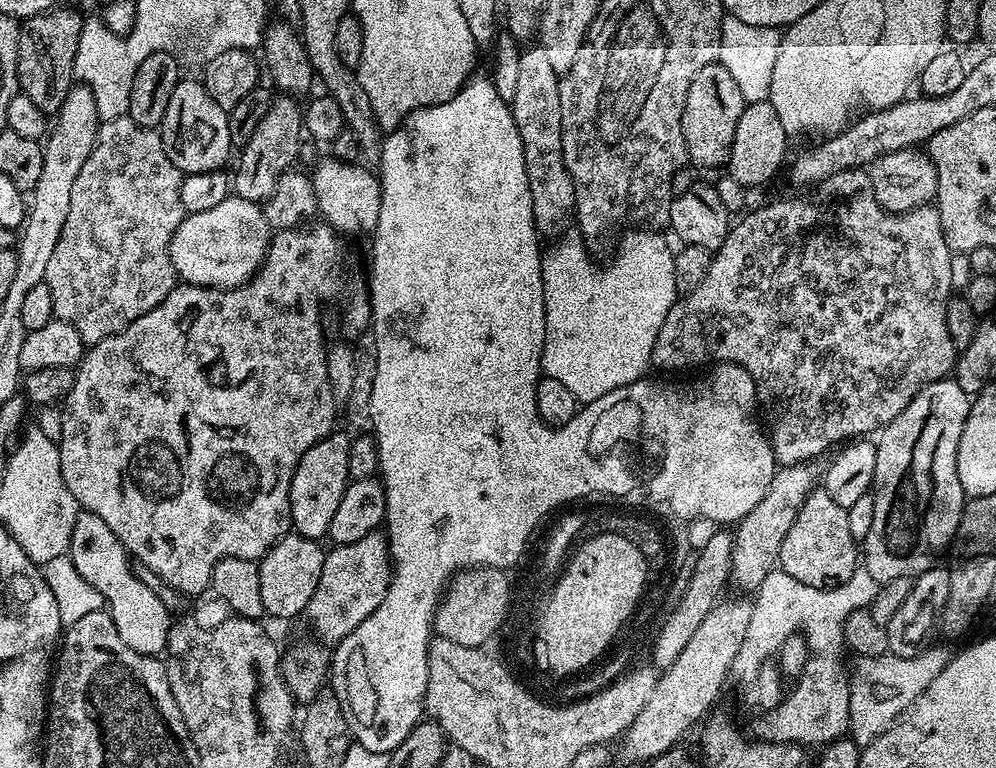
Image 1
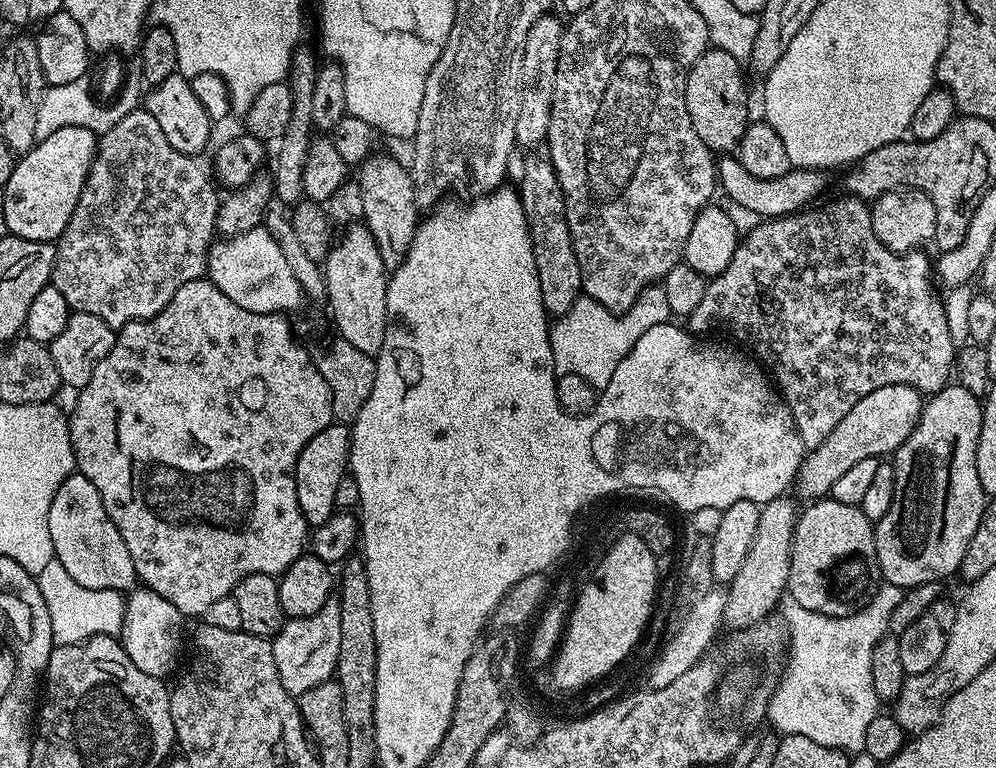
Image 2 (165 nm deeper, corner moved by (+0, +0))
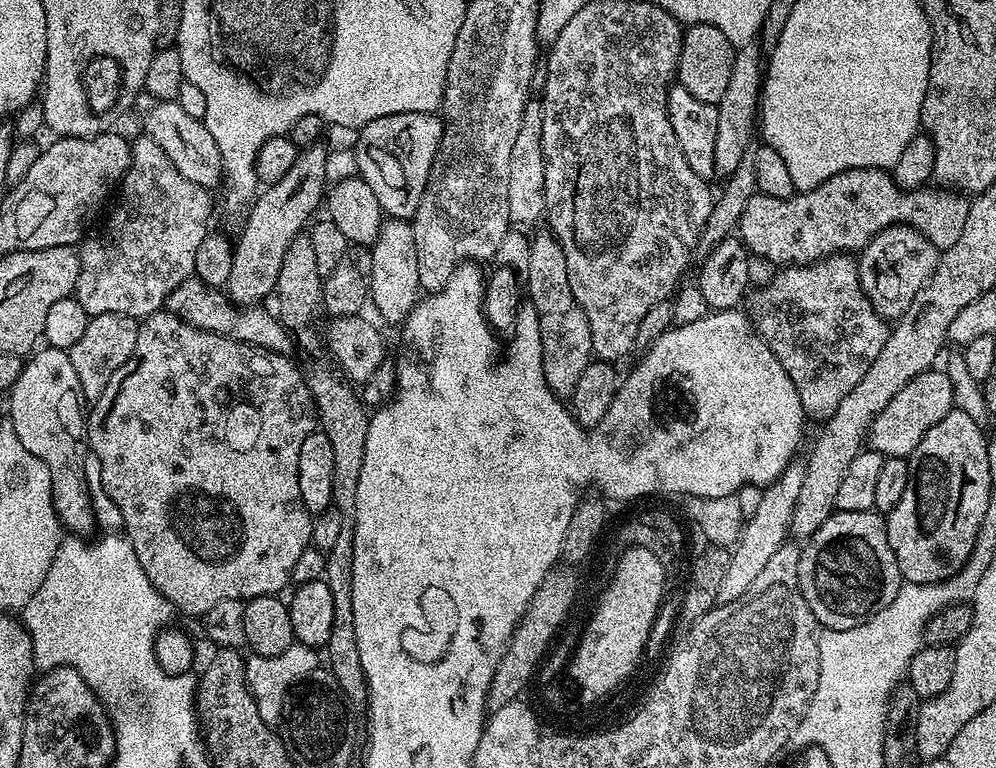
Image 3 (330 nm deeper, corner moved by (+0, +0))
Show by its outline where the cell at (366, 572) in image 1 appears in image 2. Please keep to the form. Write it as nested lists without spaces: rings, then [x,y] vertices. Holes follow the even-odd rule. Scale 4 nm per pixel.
[[[339,599],[328,600],[326,606],[318,610],[318,614],[310,614],[306,618],[285,619],[283,626],[280,627],[280,632],[271,637],[271,642],[274,666],[278,666],[278,678],[282,678],[282,686],[292,697],[298,698],[306,690],[333,679],[338,662],[338,645],[342,642],[342,614]]]

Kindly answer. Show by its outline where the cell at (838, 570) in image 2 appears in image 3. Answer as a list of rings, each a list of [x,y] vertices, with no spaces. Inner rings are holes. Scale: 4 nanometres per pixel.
[[[833,512],[812,536],[807,537],[798,562],[798,582],[802,590],[802,598],[806,598],[806,606],[814,614],[817,625],[825,629],[850,630],[862,622],[866,622],[878,610],[886,610],[890,602],[894,602],[894,594],[898,594],[902,577],[898,570],[898,562],[894,558],[894,550],[890,550],[888,525],[881,513],[870,512]]]

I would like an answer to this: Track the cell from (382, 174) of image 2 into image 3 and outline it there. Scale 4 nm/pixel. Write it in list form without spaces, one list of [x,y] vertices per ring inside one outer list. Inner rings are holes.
[[[388,218],[380,225],[378,238],[370,245],[374,274],[370,274],[370,304],[388,324],[403,325],[404,319],[422,299],[418,278],[418,249],[414,247],[414,230],[406,220]]]

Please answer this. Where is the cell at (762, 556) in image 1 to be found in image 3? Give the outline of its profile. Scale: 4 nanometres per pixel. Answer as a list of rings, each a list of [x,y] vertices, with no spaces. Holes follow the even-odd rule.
[[[929,370],[918,374],[874,418],[871,429],[866,437],[866,444],[871,451],[889,456],[909,457],[912,451],[922,442],[926,430],[934,426],[934,422],[942,422],[946,414],[954,411],[954,386],[950,386],[950,378],[942,370]]]

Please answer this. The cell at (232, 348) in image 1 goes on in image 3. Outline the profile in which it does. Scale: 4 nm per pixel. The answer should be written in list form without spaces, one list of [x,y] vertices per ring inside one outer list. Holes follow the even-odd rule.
[[[166,310],[150,313],[139,321],[139,325],[136,343],[138,354],[114,370],[114,378],[106,382],[106,390],[102,390],[97,400],[91,401],[86,419],[88,447],[91,455],[96,455],[100,463],[100,480],[104,483],[104,492],[120,511],[120,520],[124,523],[123,535],[134,546],[134,554],[138,554],[138,562],[142,562],[146,578],[154,582],[159,592],[172,603],[173,609],[180,611],[181,608],[186,615],[196,618],[203,617],[218,602],[247,602],[255,596],[283,593],[283,588],[289,587],[292,571],[302,550],[312,544],[314,516],[306,510],[302,502],[302,490],[298,490],[298,453],[302,450],[302,442],[306,442],[306,438],[310,438],[310,434],[318,428],[316,404],[312,401],[305,373],[300,373],[288,361],[287,355],[245,344],[243,340],[231,340],[216,332],[207,332]]]

